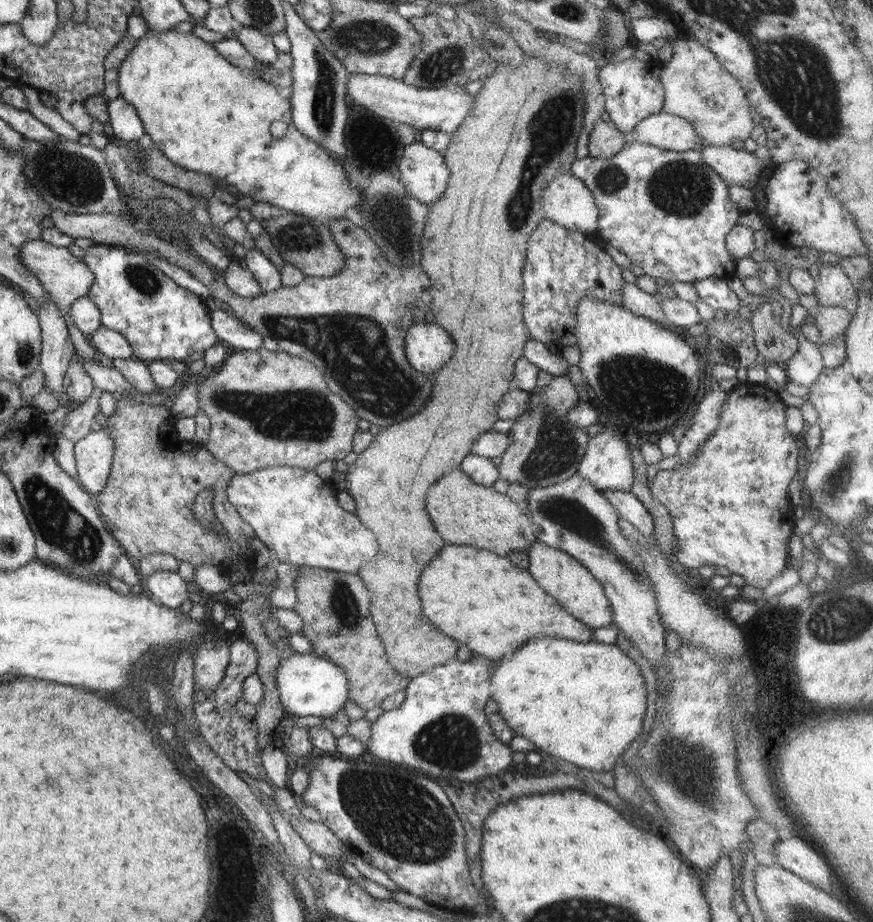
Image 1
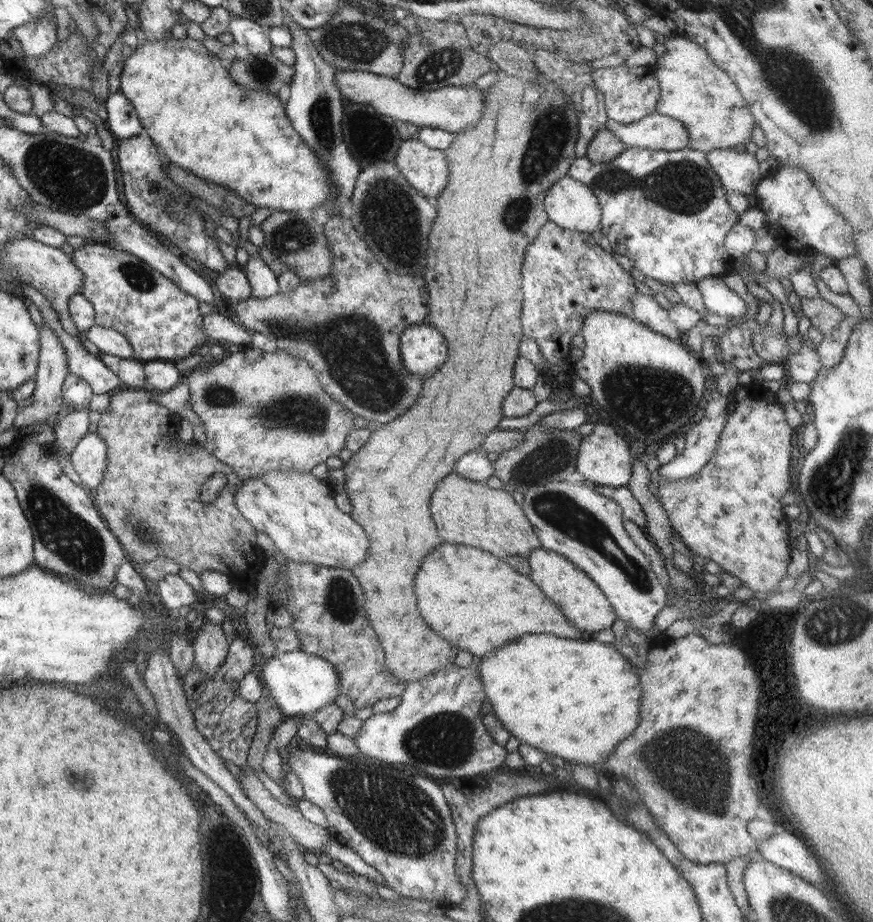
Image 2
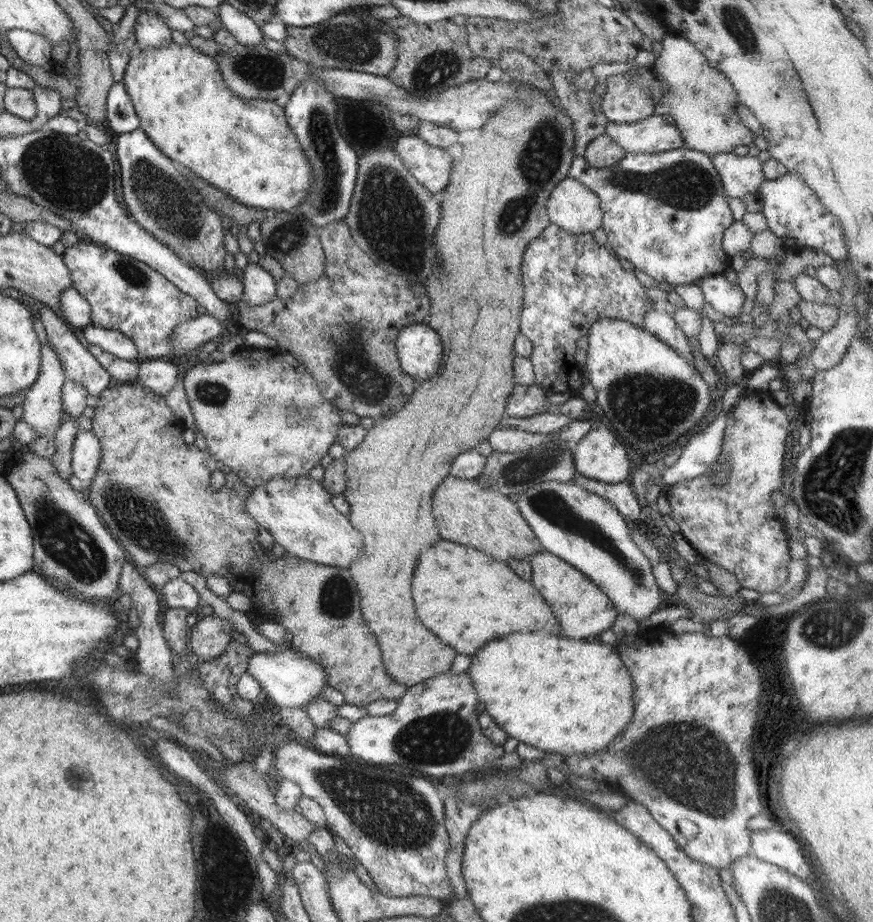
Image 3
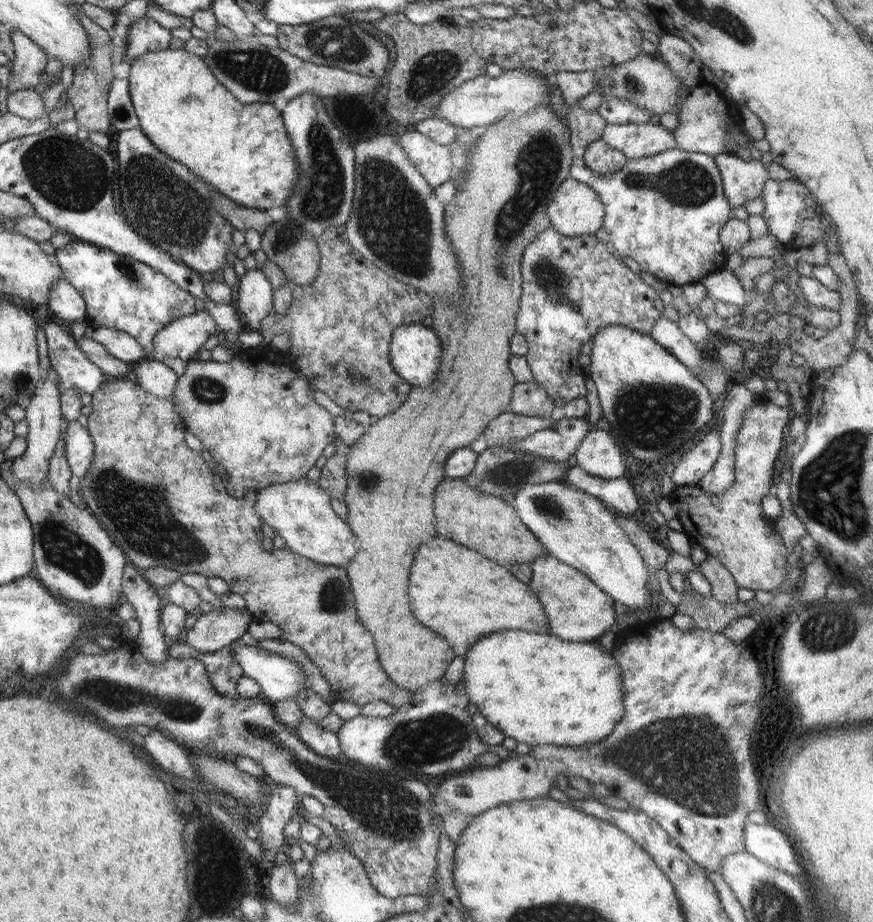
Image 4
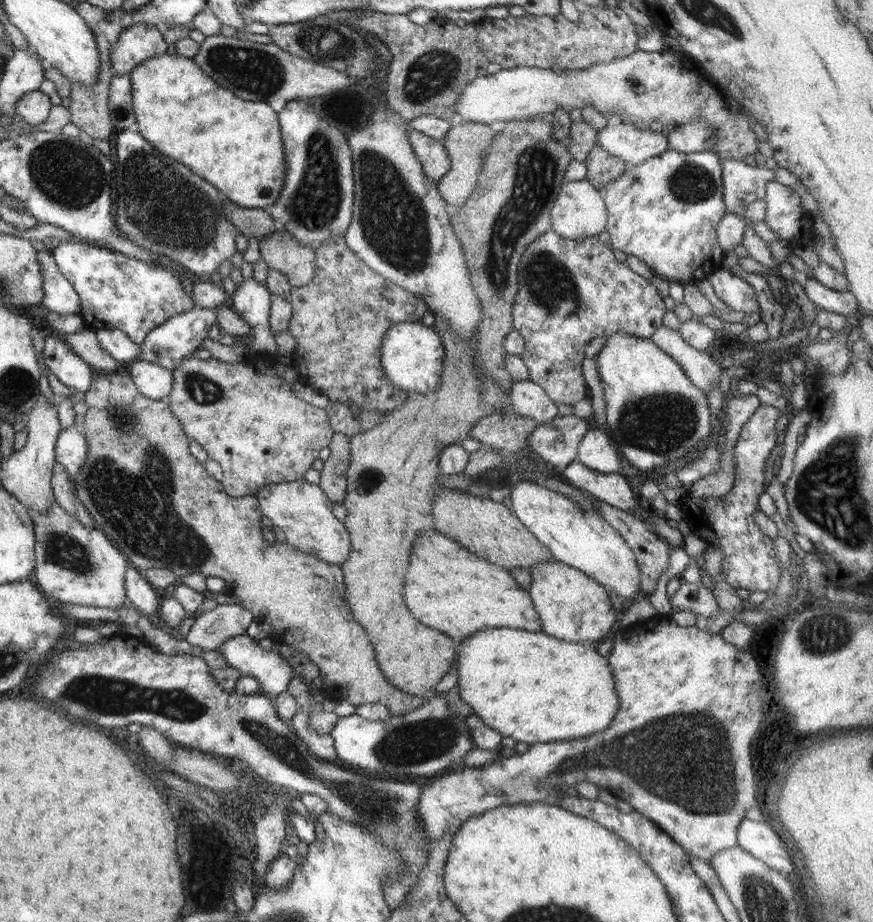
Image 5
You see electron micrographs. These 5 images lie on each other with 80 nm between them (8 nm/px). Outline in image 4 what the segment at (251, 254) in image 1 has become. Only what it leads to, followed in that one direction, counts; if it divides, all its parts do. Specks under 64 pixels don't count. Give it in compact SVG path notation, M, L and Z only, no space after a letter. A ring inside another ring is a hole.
M262 269L246 271L238 282L238 296L233 306L246 316L252 330L262 334L261 322L273 312L274 288Z

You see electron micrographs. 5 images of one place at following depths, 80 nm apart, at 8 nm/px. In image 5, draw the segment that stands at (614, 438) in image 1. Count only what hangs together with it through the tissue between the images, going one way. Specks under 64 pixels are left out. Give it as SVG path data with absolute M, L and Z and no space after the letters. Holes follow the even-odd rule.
M593 427L578 446L577 461L604 474L618 473L620 452L605 427Z

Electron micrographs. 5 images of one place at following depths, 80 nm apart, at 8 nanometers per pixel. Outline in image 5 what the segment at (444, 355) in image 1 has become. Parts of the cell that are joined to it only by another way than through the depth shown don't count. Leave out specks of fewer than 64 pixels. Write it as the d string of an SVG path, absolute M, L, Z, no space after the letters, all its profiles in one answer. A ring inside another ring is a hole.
M402 321L386 330L379 352L380 366L392 386L399 390L417 394L427 394L438 389L445 348L438 331L422 322Z

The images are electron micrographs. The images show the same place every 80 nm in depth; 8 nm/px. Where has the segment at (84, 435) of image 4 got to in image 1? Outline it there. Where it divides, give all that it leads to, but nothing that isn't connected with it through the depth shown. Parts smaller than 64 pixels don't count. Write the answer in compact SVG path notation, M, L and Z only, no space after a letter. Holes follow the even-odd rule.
M104 430L91 431L75 443L78 482L94 496L107 483L114 456L114 441Z

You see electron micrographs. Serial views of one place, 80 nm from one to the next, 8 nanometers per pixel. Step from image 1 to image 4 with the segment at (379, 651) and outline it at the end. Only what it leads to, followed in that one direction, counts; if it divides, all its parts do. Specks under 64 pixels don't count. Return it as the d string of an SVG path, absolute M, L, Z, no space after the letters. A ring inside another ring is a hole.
M106 376L106 379L100 384L98 391L94 391L94 394L92 394L90 408L92 408L92 412L88 414L88 426L86 426L86 429L89 431L94 443L94 458L92 458L92 464L88 467L86 474L81 478L79 495L89 511L98 518L98 523L108 530L110 538L113 538L113 541L122 549L122 552L128 558L128 562L140 570L152 568L153 566L163 566L164 568L170 568L170 570L176 570L181 575L187 572L194 572L194 574L204 574L206 577L217 576L218 578L223 578L229 584L232 594L240 594L244 598L246 609L251 612L253 620L271 622L278 626L281 630L279 639L288 640L288 642L300 646L308 658L323 671L325 679L330 684L330 688L335 693L338 692L340 698L345 701L355 702L361 707L363 704L368 704L368 702L382 700L398 709L411 700L410 696L412 694L396 686L388 678L388 675L384 673L379 661L374 638L372 638L370 631L359 621L356 614L354 595L345 569L339 566L328 566L314 562L286 548L274 547L273 550L265 550L264 545L262 545L262 519L255 509L257 490L248 489L246 494L240 498L230 496L226 492L227 474L225 474L225 471L221 470L218 464L213 469L210 469L203 457L190 450L189 446L185 443L185 425L183 424L183 419L178 415L171 397L154 397L144 391L136 382Z

